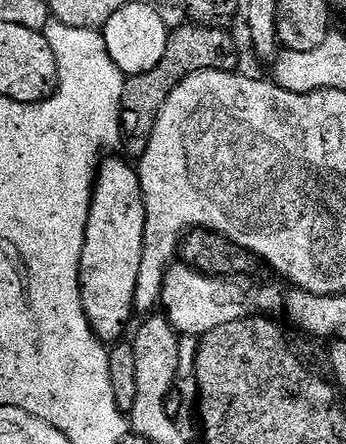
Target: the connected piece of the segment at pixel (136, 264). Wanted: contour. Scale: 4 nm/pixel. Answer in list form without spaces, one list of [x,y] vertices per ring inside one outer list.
[[[101,159],[96,170],[96,183],[92,186],[92,205],[88,215],[88,225],[86,226],[86,242],[82,246],[82,262],[80,263],[80,293],[82,294],[82,310],[86,310],[86,318],[94,330],[94,334],[105,345],[111,346],[125,339],[124,331],[128,328],[128,323],[134,317],[136,286],[138,284],[138,270],[142,268],[142,246],[144,245],[144,231],[146,230],[146,206],[144,205],[144,195],[140,185],[140,173],[135,167],[127,164],[129,161]]]

